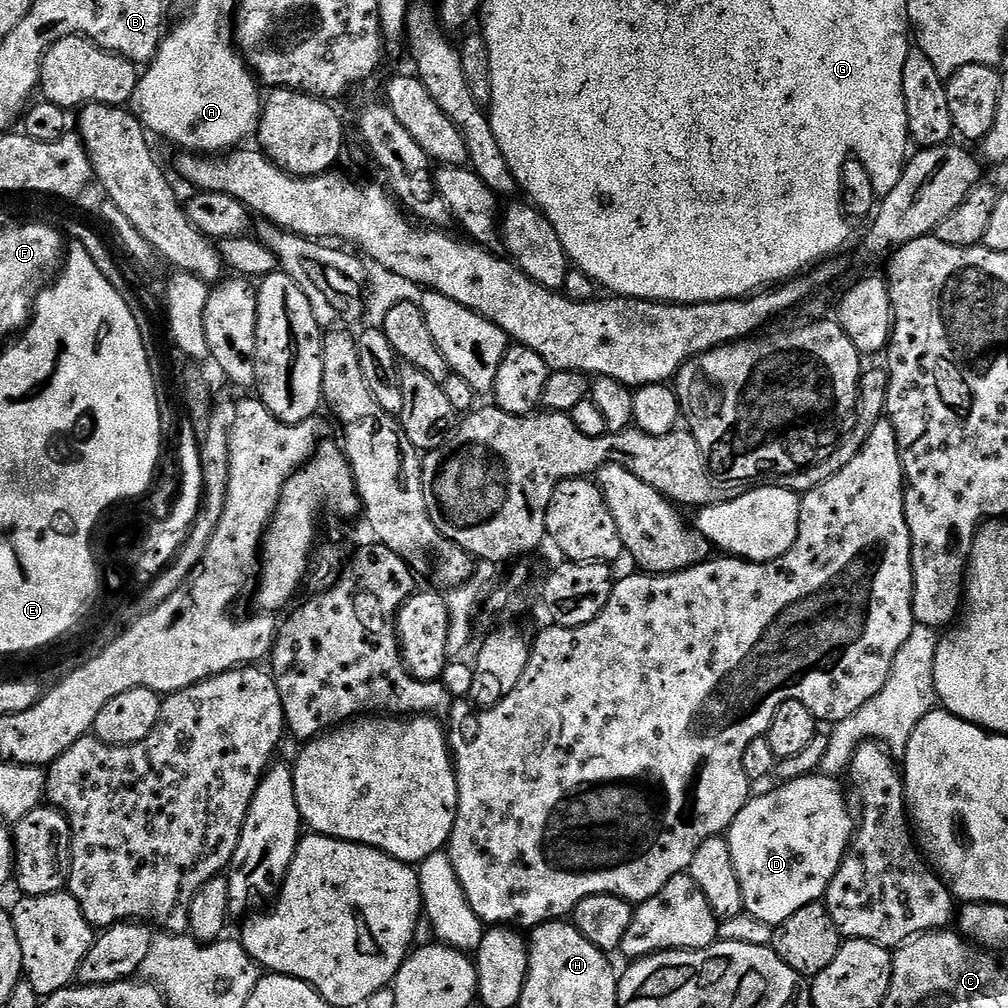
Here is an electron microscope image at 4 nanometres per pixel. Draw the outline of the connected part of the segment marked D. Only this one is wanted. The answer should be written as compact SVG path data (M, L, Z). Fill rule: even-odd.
M823 774L786 780L776 786L780 788L773 792L753 795L747 806L734 818L726 839L734 870L738 874L738 886L742 886L742 902L747 915L762 923L779 926L786 922L786 918L790 918L790 914L798 914L802 906L810 906L825 899L830 882L844 861L854 835L854 812L840 784L837 777Z

